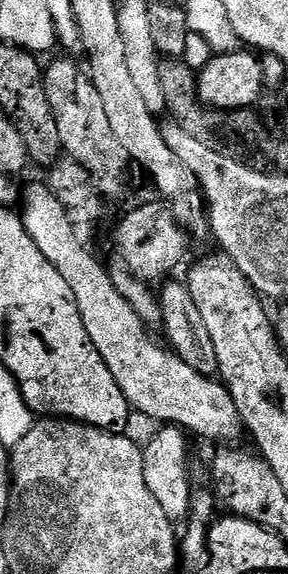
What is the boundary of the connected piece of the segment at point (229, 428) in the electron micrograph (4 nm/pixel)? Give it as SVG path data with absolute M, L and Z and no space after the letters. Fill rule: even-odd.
M48 183L33 184L24 189L23 219L27 234L39 246L39 251L71 286L75 302L83 318L83 326L99 350L99 358L111 370L111 378L123 390L130 409L142 412L149 420L162 420L162 425L176 425L186 433L202 436L205 440L233 442L243 432L239 411L229 391L220 379L196 373L176 355L171 347L152 336L150 325L144 324L131 310L131 302L119 294L110 269L97 261L96 251L83 245L74 233L63 203L52 193ZM194 432L194 434L193 434Z

